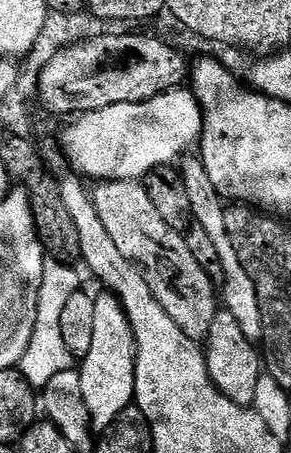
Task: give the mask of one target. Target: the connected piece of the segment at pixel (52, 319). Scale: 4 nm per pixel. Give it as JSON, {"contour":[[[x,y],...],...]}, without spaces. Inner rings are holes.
{"contour":[[[47,256],[43,259],[43,283],[39,289],[37,300],[37,324],[33,328],[33,340],[29,340],[29,348],[21,363],[21,373],[31,386],[41,388],[57,376],[57,372],[65,372],[65,364],[73,364],[69,348],[65,348],[65,339],[61,336],[61,311],[69,296],[80,293],[79,274],[74,265],[59,262]]]}

